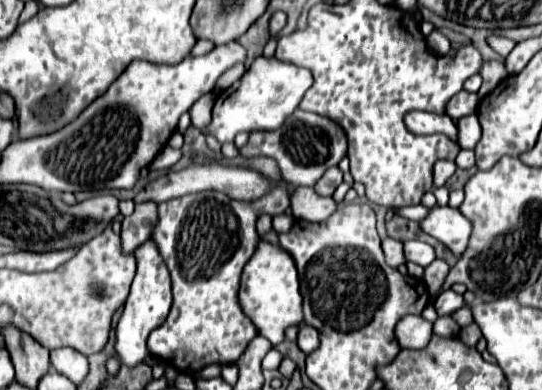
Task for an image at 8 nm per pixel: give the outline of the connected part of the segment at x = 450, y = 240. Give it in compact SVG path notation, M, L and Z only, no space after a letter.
M435 205L431 213L421 221L421 229L437 237L453 251L453 255L459 257L469 245L473 223L465 215L461 215L459 209Z

